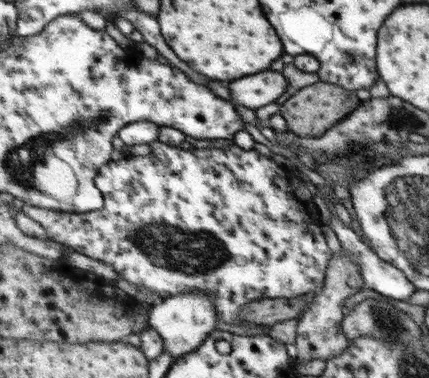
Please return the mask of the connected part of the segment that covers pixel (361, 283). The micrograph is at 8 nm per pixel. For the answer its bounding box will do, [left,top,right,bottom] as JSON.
[295,247,367,362]

